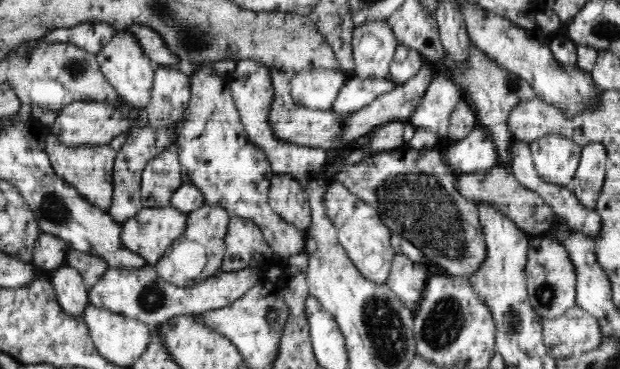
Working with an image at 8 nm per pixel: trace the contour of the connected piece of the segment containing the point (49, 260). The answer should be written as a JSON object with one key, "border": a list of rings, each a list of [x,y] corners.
{"border":[[[42,232],[35,243],[32,263],[44,270],[56,270],[65,264],[69,247],[64,240]]]}

